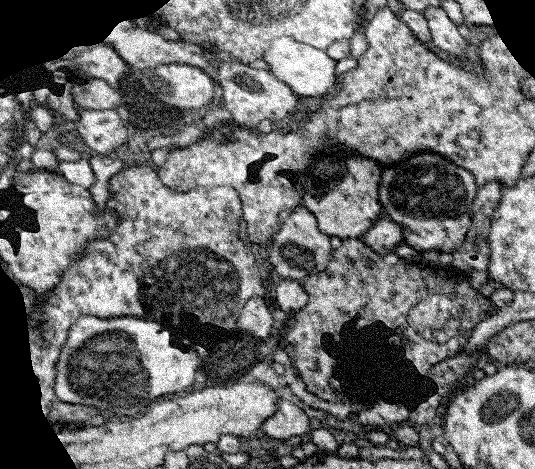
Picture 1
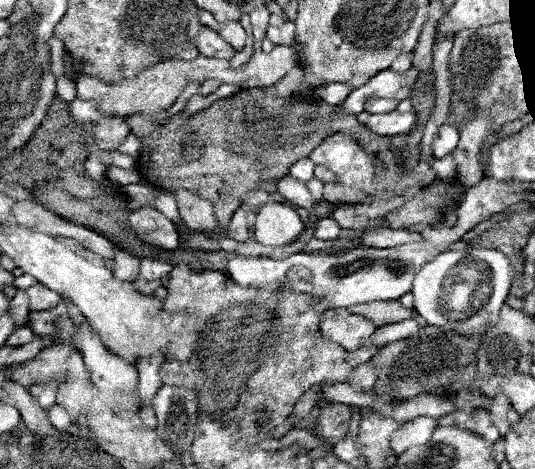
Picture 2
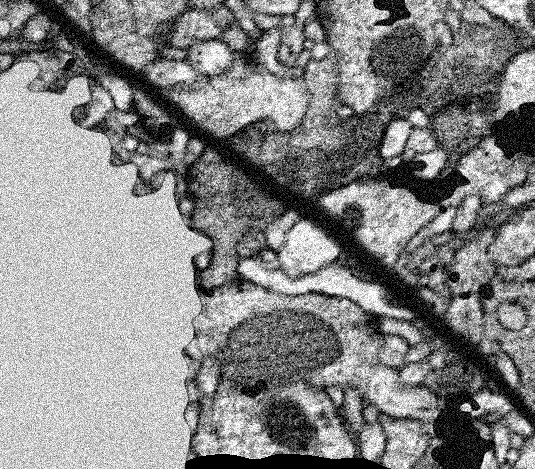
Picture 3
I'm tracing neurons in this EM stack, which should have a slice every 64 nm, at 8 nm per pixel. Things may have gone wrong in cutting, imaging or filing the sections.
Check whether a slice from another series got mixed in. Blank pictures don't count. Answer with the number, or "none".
1

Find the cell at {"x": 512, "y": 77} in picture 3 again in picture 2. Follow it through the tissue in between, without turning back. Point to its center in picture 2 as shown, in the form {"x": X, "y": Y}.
{"x": 499, "y": 71}

